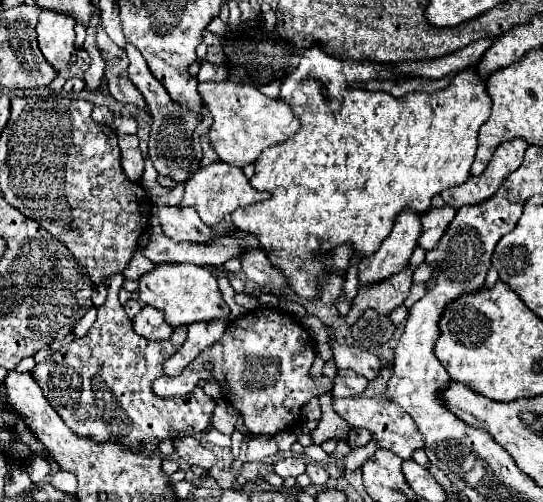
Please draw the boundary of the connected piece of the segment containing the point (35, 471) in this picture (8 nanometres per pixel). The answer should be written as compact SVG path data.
M32 460L32 464L28 464L26 472L30 474L34 484L40 484L50 474L50 464L46 460Z

